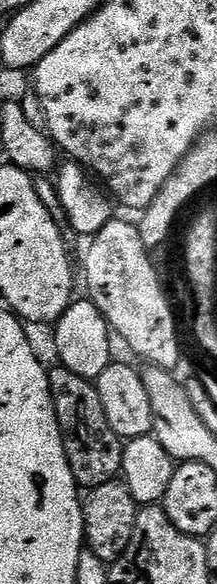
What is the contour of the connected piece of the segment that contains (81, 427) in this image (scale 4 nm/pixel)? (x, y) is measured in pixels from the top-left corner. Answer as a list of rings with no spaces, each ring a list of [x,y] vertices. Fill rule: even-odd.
[[[61,366],[51,367],[49,374],[50,393],[74,480],[82,490],[104,486],[121,473],[124,441],[108,426],[108,418],[104,418],[104,408],[100,406],[100,394],[91,381]]]

